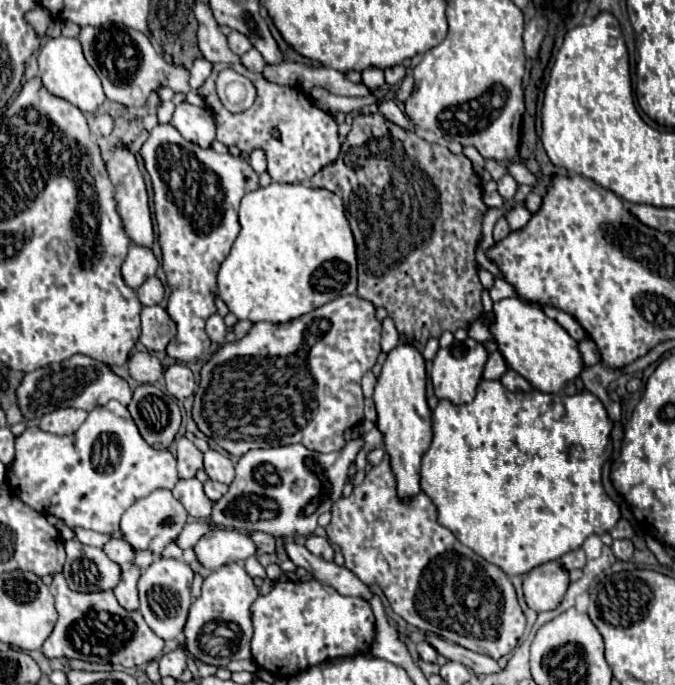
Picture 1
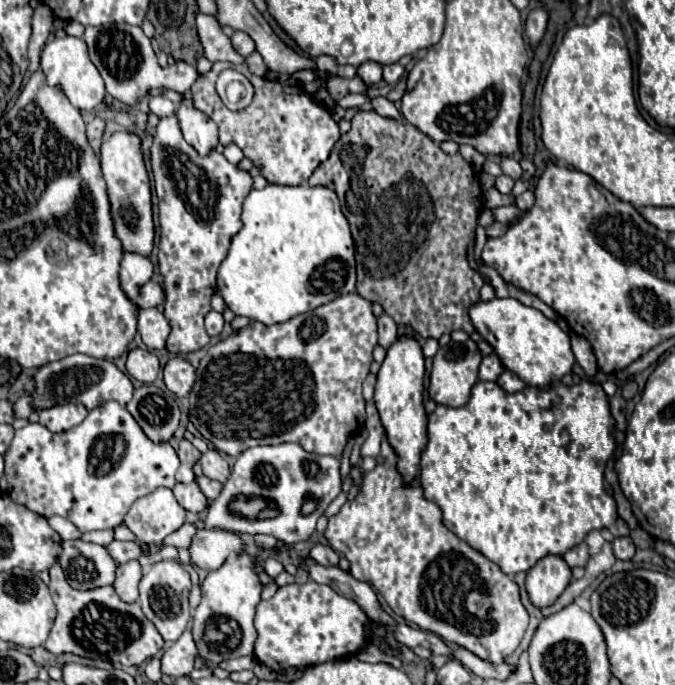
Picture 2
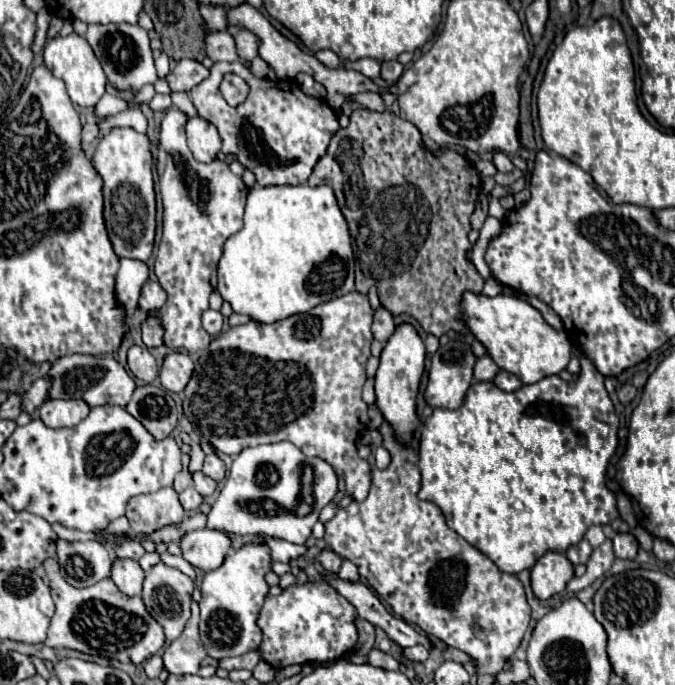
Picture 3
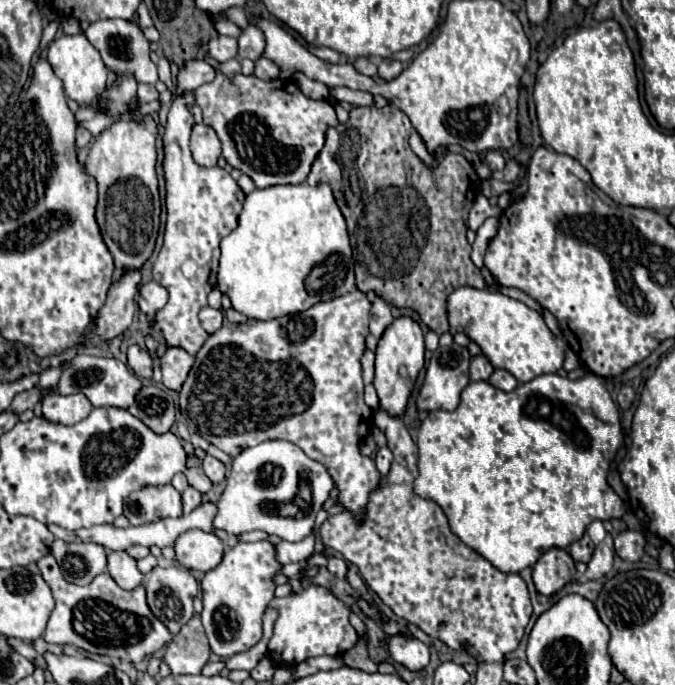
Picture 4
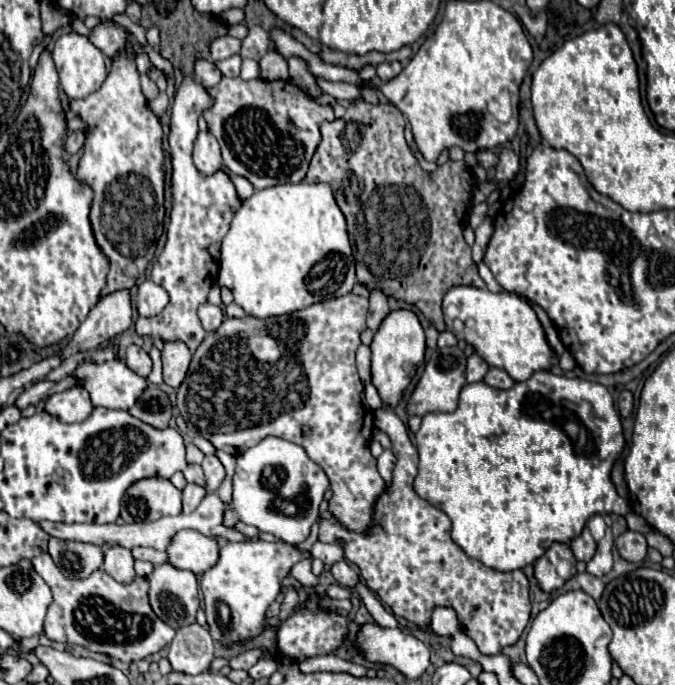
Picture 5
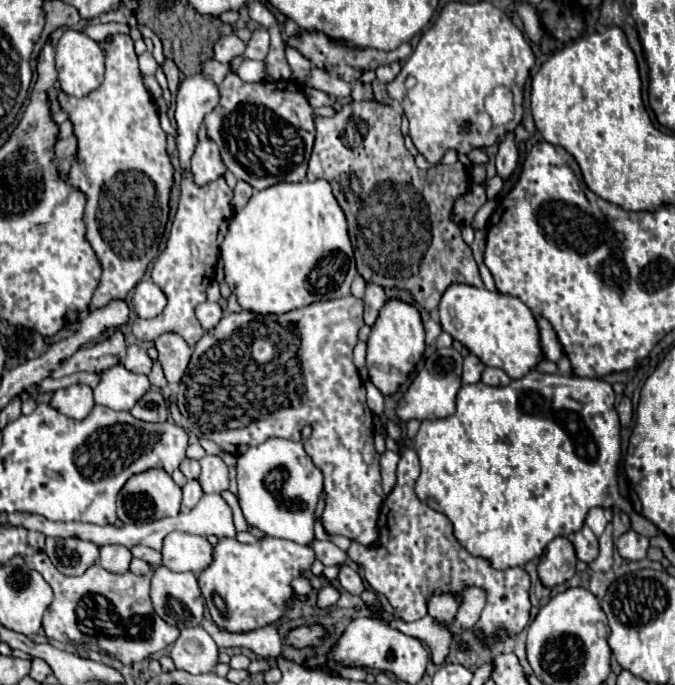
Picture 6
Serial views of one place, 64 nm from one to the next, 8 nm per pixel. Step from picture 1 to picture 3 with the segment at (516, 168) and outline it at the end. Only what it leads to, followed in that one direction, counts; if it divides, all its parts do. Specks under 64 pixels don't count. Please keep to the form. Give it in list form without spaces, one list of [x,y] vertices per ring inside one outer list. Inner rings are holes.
[[[494,152],[492,164],[496,166],[498,172],[512,172],[512,170],[514,170],[514,164],[510,162],[508,156],[504,156],[504,152]]]

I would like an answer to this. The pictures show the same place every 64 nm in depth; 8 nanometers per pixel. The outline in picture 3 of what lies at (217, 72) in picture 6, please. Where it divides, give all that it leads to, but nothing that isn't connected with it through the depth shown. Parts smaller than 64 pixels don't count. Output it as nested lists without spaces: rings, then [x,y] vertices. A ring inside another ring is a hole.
[[[180,60],[178,66],[168,74],[168,86],[176,92],[188,92],[204,78],[210,76],[210,70],[196,60]]]

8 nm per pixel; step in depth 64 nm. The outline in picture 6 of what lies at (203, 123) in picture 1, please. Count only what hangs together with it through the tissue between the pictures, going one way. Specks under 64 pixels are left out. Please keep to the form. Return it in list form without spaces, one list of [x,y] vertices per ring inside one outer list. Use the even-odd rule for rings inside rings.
[[[204,138],[198,142],[192,162],[190,162],[190,170],[192,170],[194,182],[200,186],[210,184],[212,180],[224,176],[224,172],[226,172],[224,162],[220,158],[216,144],[210,138]]]

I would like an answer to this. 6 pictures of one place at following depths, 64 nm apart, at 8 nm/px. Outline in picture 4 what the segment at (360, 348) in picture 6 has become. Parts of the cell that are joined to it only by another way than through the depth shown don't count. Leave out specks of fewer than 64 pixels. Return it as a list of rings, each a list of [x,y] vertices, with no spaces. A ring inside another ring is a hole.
[[[368,348],[365,349],[363,357],[361,359],[362,365],[362,377],[364,383],[370,384],[374,379],[374,363],[375,363],[375,354],[370,351]]]

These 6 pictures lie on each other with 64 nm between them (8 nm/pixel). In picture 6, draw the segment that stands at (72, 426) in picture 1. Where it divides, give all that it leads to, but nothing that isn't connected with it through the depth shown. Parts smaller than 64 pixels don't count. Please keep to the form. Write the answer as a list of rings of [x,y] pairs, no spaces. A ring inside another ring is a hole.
[[[76,384],[76,386],[68,386],[64,390],[56,390],[50,404],[66,416],[82,420],[94,408],[92,388],[86,384]]]

